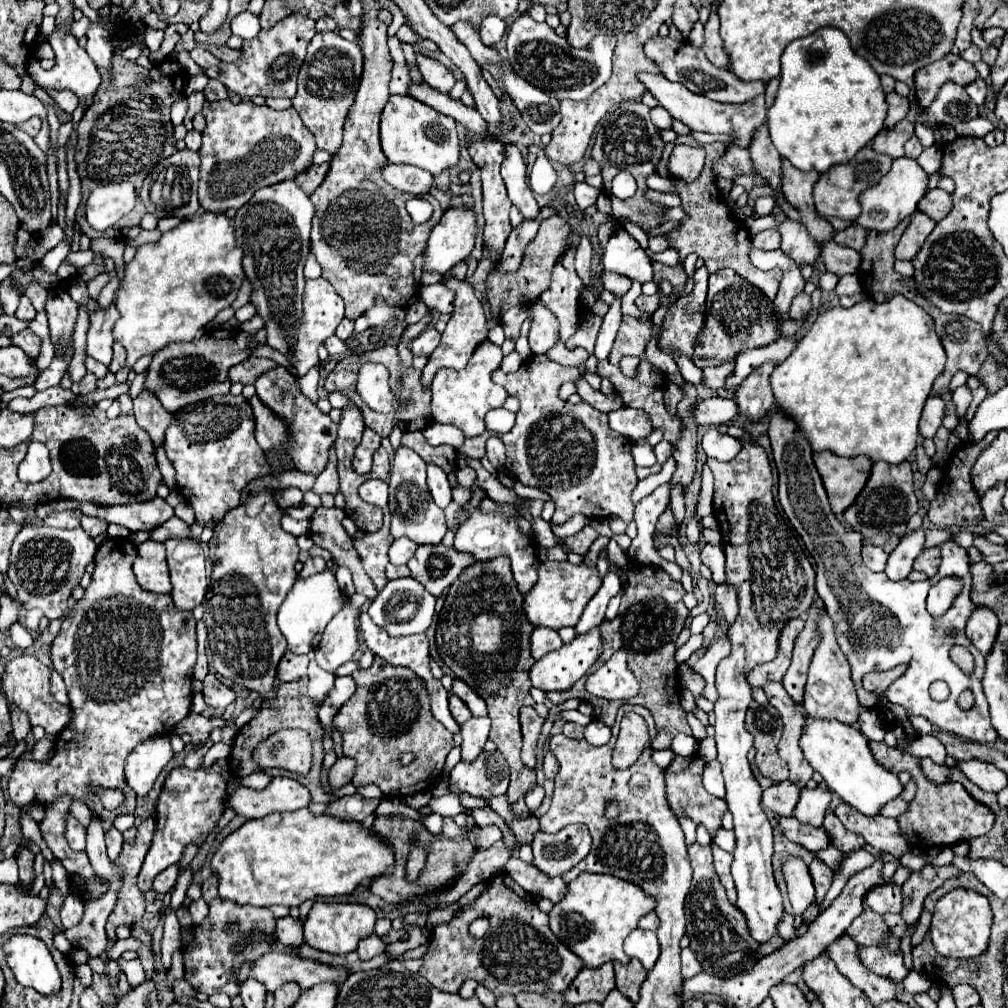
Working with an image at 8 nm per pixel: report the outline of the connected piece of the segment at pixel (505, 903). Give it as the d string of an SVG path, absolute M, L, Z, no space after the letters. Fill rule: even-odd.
M507 873L489 879L481 897L455 913L453 921L433 931L429 951L423 957L419 975L441 991L457 993L463 981L475 979L495 993L495 997L521 991L565 991L575 975L583 969L583 961L571 953L549 929L549 917L539 911L535 899L523 891ZM477 917L491 919L491 943L487 937L473 939L469 925Z

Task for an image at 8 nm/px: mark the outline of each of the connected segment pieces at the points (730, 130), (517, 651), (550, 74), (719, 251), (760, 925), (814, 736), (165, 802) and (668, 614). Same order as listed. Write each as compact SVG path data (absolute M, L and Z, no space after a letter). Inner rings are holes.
M641 71L637 75L637 79L643 81L645 89L659 101L661 107L665 107L671 113L673 119L685 123L691 131L733 135L735 145L739 145L739 147L749 147L753 131L757 129L757 125L763 125L765 119L767 119L767 115L765 115L765 95L759 95L759 97L747 101L747 103L741 103L741 105L729 105L729 103L711 101L711 99L707 99L703 95L695 95L687 87L683 87L683 83L671 83L659 73Z
M497 557L487 563L477 561L471 567L467 567L459 575L459 579L449 587L449 593L445 597L443 609L439 613L439 623L437 623L437 649L439 649L439 655L445 667L449 667L449 671L455 677L465 681L487 703L487 713L489 713L489 719L493 721L489 739L497 745L497 749L501 751L501 755L511 767L511 783L507 789L507 798L511 805L535 787L535 771L525 767L519 757L521 753L519 707L535 703L529 695L529 689L533 687L529 679L529 669L535 663L535 659L531 657L531 649L529 649L531 633L533 633L531 621L527 619L527 615L523 615L523 595L517 591L509 561L505 557Z
M519 15L507 33L509 63L521 79L539 87L555 99L587 99L611 77L611 55L615 49L613 35L597 35L585 49L573 49L565 37L559 37L547 23L537 23L529 15Z
M681 135L681 137L677 137L677 139L675 139L675 141L673 141L673 143L667 143L667 145L665 145L665 151L663 151L663 153L662 153L662 157L661 157L661 161L660 161L660 162L659 162L659 165L658 165L658 167L657 167L657 175L661 175L661 177L667 177L667 178L669 178L669 179L671 179L671 180L674 180L674 182L675 182L675 191L673 191L673 193L675 193L675 195L679 195L679 197L681 197L681 207L683 207L683 211L685 211L685 215L687 215L687 217L683 217L683 219L681 219L681 223L679 223L679 227L677 227L677 229L675 229L675 231L669 231L669 233L665 233L665 235L667 235L667 241L669 241L669 249L677 249L677 251L678 251L678 252L679 252L679 259L678 259L678 262L677 262L677 263L676 263L676 265L671 265L671 267L669 267L669 265L661 265L661 263L655 263L655 265L653 265L653 269L655 269L655 284L656 284L656 285L657 285L657 287L658 287L658 290L657 290L657 291L658 291L658 293L660 293L660 294L661 294L661 295L662 295L662 299L661 299L661 306L666 306L666 305L667 305L667 303L672 303L672 302L674 302L674 301L675 301L675 300L677 300L677 298L678 298L678 293L679 293L679 292L681 292L681 291L682 291L682 290L683 290L683 289L684 289L684 287L685 287L685 284L686 284L686 281L687 281L687 277L686 277L686 274L685 274L685 272L684 272L684 265L683 265L683 263L685 263L685 259L687 259L687 255L691 255L691 253L695 253L695 255L697 255L697 257L701 257L701 259L705 259L705 267L707 267L707 269L709 269L709 273L715 273L715 271L719 271L719 269L725 269L725 267L731 267L731 269L733 269L733 271L737 271L737 275L741 275L741 277L743 277L743 279L747 279L747 281L749 281L749 283L753 283L753 285L755 285L755 287L757 287L757 289L761 289L761 291L763 291L763 293L765 293L765 295L767 295L767 297L769 297L769 299L775 299L775 295L777 295L777 289L779 289L779 283L781 283L781 269L771 269L771 271L759 271L759 269L757 269L757 267L755 267L755 265L753 265L753 263L751 263L751 261L749 261L749 247L751 247L751 235L749 235L749 231L747 231L747 229L745 229L745 225L743 225L743 223L741 223L741 221L737 221L737 219L733 219L733 213L731 213L731 209L729 209L729 207L727 207L727 205L725 205L725 201L723 201L723 197L721 197L721 195L719 195L719 189L717 189L717 179L715 179L715 173L713 173L713 169L711 169L711 165L713 165L713 161L717 161L717 159L719 159L719 157L721 157L721 155L723 155L723 151L725 151L725 145L723 145L723 143L709 143L709 144L705 144L705 145L704 145L704 149L705 149L705 151L706 151L706 158L707 158L707 159L706 159L706 161L705 161L705 165L704 165L704 168L703 168L703 170L702 170L702 173L701 173L701 175L700 175L700 177L699 177L699 178L698 178L698 179L696 179L696 180L695 180L695 181L693 181L693 182L685 182L685 181L683 181L683 180L680 180L680 179L677 179L677 178L674 178L674 177L668 177L668 176L669 176L669 174L670 174L670 172L669 172L669 170L668 170L668 167L667 167L667 163L668 163L668 161L669 161L669 156L670 156L670 155L671 155L671 151L673 151L673 147L675 147L675 145L679 145L679 143L687 143L687 145L697 145L697 143L695 143L695 139L693 139L693 137L683 137L683 135ZM661 279L667 279L667 281L671 281L671 284L672 284L672 286L673 286L673 287L674 287L674 289L675 289L675 293L674 293L674 294L673 294L673 295L672 295L672 296L670 296L670 297L668 297L668 296L665 296L665 295L664 295L664 294L663 294L663 293L662 293L662 291L661 291L661 290L660 290L660 287L659 287L659 285L660 285L660 283L661 283Z
M743 441L739 455L729 463L707 459L715 477L713 515L719 521L723 535L723 551L727 555L727 583L737 589L739 617L729 627L727 635L733 645L731 655L717 665L715 687L719 701L715 703L715 741L725 777L725 801L733 815L735 851L731 875L737 887L737 907L747 919L747 929L757 943L767 943L777 933L777 923L783 919L783 899L773 879L773 829L761 807L761 787L755 781L747 751L753 747L753 737L745 731L745 711L751 697L751 687L745 675L759 663L767 663L777 655L777 637L783 625L807 611L815 597L815 571L803 553L799 539L783 537L783 517L773 503L773 473L767 453L755 441Z
M809 717L801 737L801 747L811 767L821 773L829 791L837 793L847 805L855 807L867 817L879 815L889 801L897 799L903 793L903 783L899 777L875 761L867 737L851 725Z
M227 759L215 761L209 769L205 771L191 771L187 767L175 767L163 783L157 809L155 809L155 835L151 849L143 861L141 873L139 873L139 889L147 893L151 889L151 883L157 873L165 871L167 867L175 865L181 857L187 845L197 845L201 847L207 839L207 835L217 827L219 817L225 813L225 797L227 797L227 787L223 779L223 769L227 765Z
M629 563L623 571L615 565L609 567L621 577L625 589L619 615L613 621L601 623L603 635L603 655L611 657L615 651L627 651L629 669L639 679L641 693L633 703L647 707L653 713L657 725L657 737L653 739L653 749L669 749L675 735L692 735L687 713L679 705L679 683L677 683L677 665L675 665L675 641L683 629L689 609L683 605L683 587L679 581L673 581L663 569L647 567L639 563Z

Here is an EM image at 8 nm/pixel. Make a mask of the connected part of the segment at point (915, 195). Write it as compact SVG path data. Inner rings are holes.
M909 157L895 159L891 171L875 187L861 193L859 197L861 217L857 219L857 223L861 227L877 229L877 231L893 229L899 221L903 221L907 215L911 215L917 209L919 201L927 193L927 183L929 183L929 175L919 167L915 159L909 159Z

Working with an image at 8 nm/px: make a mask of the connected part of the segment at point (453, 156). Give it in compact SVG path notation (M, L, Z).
M391 95L381 115L381 147L389 163L407 163L431 171L433 175L451 167L459 159L459 137L455 121L409 95Z

